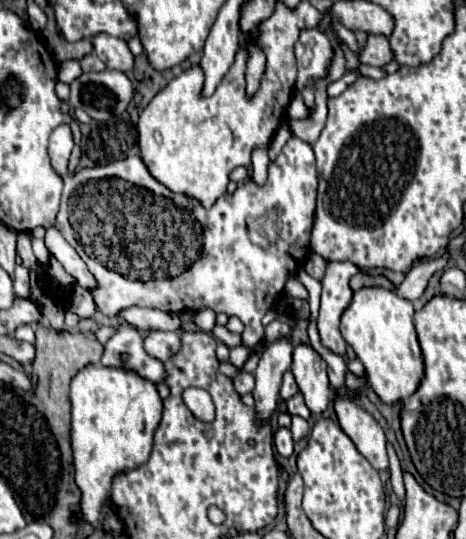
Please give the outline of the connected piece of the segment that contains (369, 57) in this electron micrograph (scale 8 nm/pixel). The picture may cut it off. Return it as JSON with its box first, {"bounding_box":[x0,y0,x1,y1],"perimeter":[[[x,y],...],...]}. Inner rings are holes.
{"bounding_box":[358,35,392,67],"perimeter":[[[368,35],[368,43],[358,59],[360,59],[360,63],[372,65],[372,67],[384,67],[386,63],[390,63],[392,51],[388,45],[388,37],[386,35]]]}

